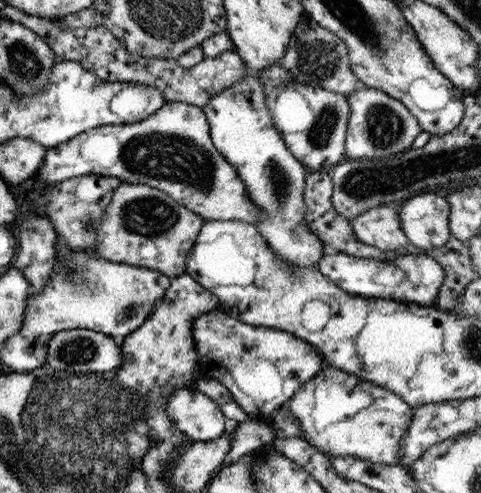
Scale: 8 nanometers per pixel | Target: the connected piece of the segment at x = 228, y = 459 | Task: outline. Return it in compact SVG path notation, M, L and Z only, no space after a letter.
M241 422L233 430L230 449L221 466L237 461L244 454L258 452L260 447L271 442L274 442L273 436L262 422Z

